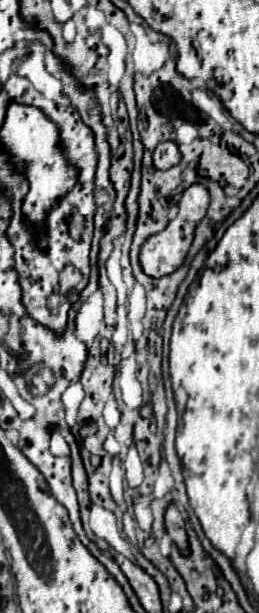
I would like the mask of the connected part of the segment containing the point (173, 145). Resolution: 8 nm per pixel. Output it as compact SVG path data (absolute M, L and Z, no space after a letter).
M171 140L169 142L161 142L153 152L153 164L159 170L167 170L167 168L179 164L179 160L181 160L179 146L177 146L177 142L171 142Z

